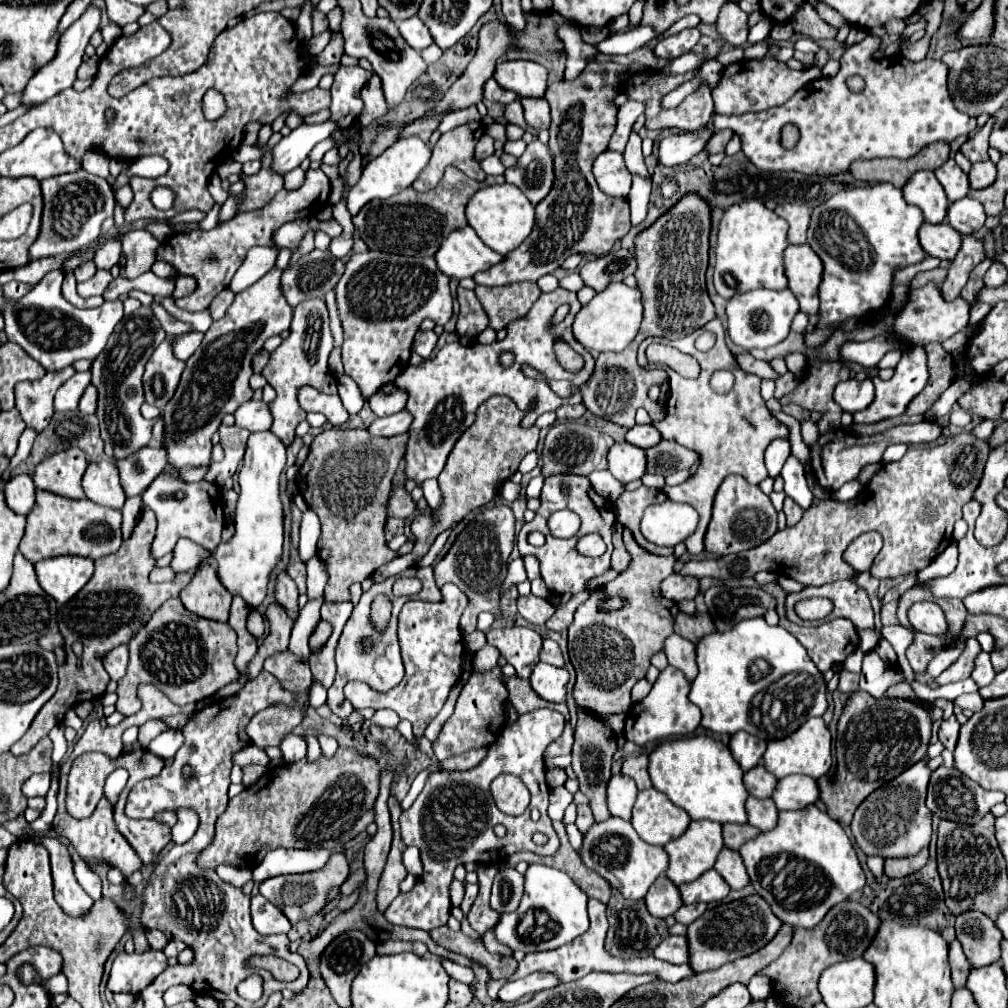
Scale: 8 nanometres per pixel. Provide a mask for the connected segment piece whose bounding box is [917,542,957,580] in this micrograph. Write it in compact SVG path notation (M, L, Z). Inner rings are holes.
M953 542L927 568L923 568L917 574L917 578L919 580L929 580L929 578L935 578L935 576L947 576L947 574L951 574L951 570L955 570L955 566L957 566L957 544Z

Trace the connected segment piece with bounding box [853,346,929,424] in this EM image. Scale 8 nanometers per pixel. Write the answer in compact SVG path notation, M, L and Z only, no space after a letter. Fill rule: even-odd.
M913 346L911 350L905 350L899 364L895 366L895 374L891 380L883 382L879 378L873 378L873 384L875 384L875 400L861 412L853 412L853 420L855 424L873 424L873 422L879 422L879 420L887 420L887 418L895 418L895 416L901 416L909 402L921 394L925 390L929 382L929 370L927 370L927 356L925 356L925 350L921 346Z

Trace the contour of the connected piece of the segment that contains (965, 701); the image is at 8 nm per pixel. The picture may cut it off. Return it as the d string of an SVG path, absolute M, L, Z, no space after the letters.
M975 692L975 694L963 694L963 696L959 696L957 700L953 700L953 704L955 706L961 706L961 708L969 708L969 710L973 710L973 712L977 712L977 710L981 710L981 706L983 706L983 698Z

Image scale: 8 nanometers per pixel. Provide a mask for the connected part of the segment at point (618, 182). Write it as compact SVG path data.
M605 150L593 162L593 174L601 192L607 196L627 198L631 190L631 172L625 168L623 154Z

